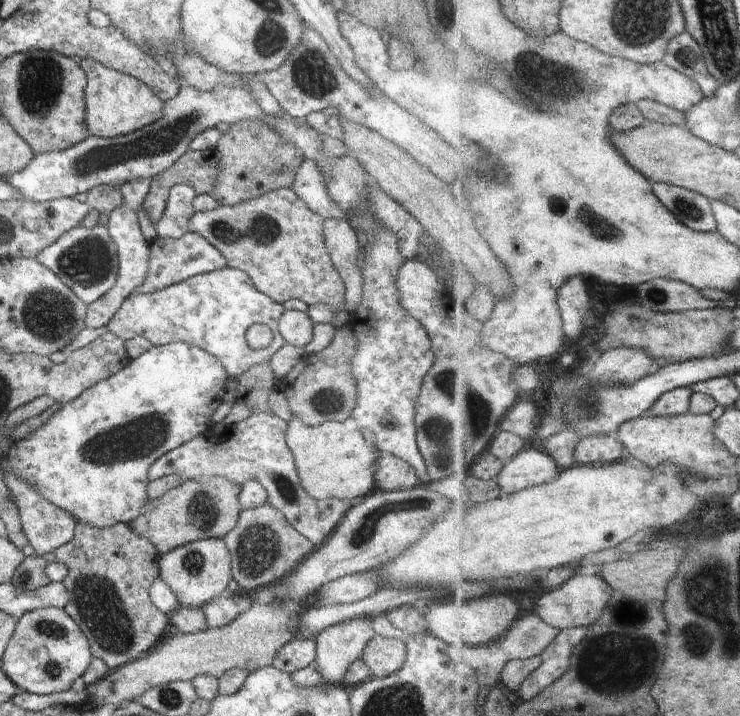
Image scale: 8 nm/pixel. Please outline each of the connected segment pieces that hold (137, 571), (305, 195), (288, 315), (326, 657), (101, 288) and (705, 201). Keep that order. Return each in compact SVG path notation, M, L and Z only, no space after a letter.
M78 523L75 535L70 542L53 550L58 561L68 567L67 577L63 580L69 601L64 610L83 630L88 639L90 650L110 670L145 656L164 638L169 616L162 614L149 595L152 583L159 576L159 555L152 542L136 534L127 524L118 523L107 529L97 529Z
M306 159L297 170L291 189L323 219L344 219L345 212L329 197L316 162Z
M285 309L279 318L279 331L289 345L305 347L313 337L314 322L302 311Z
M360 615L351 619L344 619L326 630L321 630L314 638L316 645L317 657L315 663L317 669L322 675L323 682L328 685L344 685L343 678L348 670L348 667L355 661L361 658L363 648L374 638L375 632L371 615Z
M98 222L90 228L84 225L75 226L35 254L34 258L51 270L85 305L102 298L117 279L119 254L104 223Z
M654 180L652 186L656 196L684 226L696 232L717 233L719 222L716 222L714 202L710 198L666 182Z

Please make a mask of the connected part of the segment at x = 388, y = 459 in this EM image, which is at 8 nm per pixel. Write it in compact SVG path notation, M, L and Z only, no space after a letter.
M392 455L378 458L374 473L375 488L380 491L400 491L422 486L414 469L403 460Z

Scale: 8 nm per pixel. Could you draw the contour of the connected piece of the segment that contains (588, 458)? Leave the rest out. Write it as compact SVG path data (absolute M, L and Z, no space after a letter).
M617 432L606 436L586 438L576 452L577 463L586 466L602 466L621 461L624 444Z

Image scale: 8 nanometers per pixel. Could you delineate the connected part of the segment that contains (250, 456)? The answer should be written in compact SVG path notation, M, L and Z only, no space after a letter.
M258 411L242 422L226 426L222 434L197 436L163 454L152 463L147 472L148 478L155 481L168 475L184 477L186 480L201 476L222 477L240 486L248 481L259 482L268 493L267 502L279 510L316 548L320 547L355 502L338 499L319 501L307 494L285 439L287 428L287 422L274 413Z

